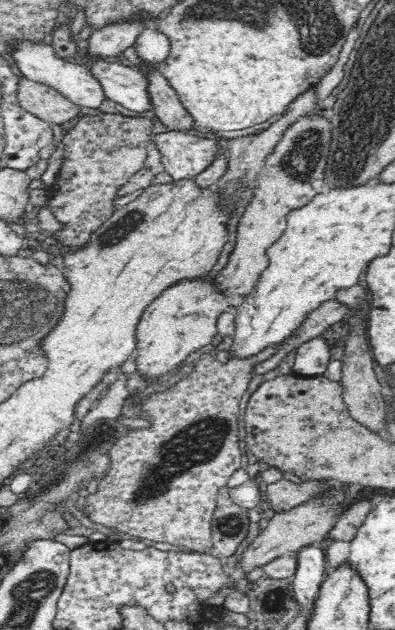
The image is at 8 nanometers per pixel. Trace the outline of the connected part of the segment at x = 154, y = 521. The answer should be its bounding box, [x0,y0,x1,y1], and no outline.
[79,346,277,553]

